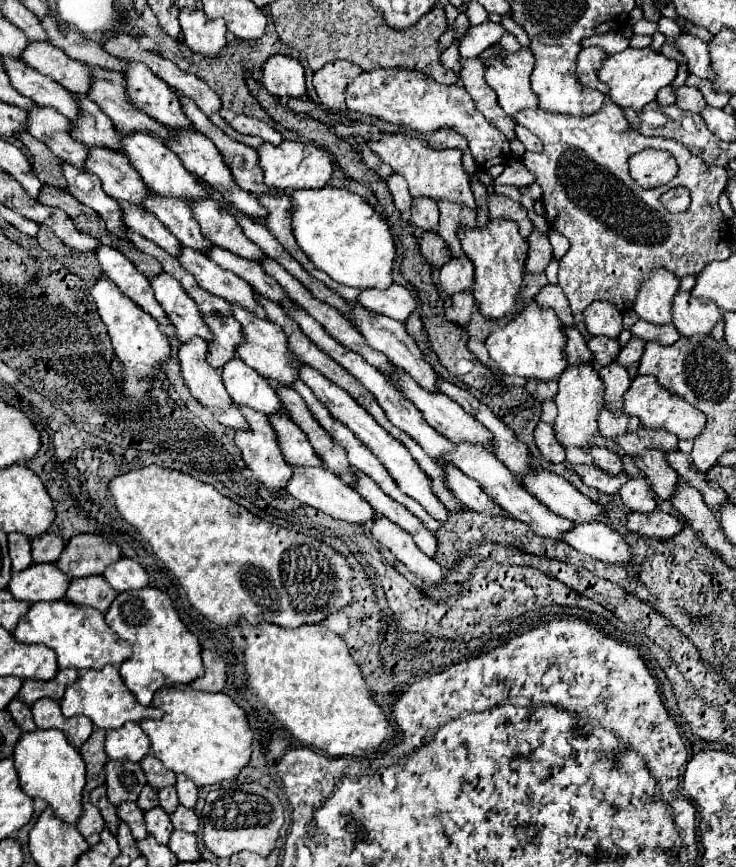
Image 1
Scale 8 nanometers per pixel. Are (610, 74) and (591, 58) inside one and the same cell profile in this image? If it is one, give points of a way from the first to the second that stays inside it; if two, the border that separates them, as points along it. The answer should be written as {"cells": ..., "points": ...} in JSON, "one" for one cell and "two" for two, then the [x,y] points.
{"cells":"two","points":[[607,55],[607,58],[603,61],[602,69],[599,69],[598,78],[600,79],[600,82],[607,84],[607,89],[609,91],[608,98]]}

